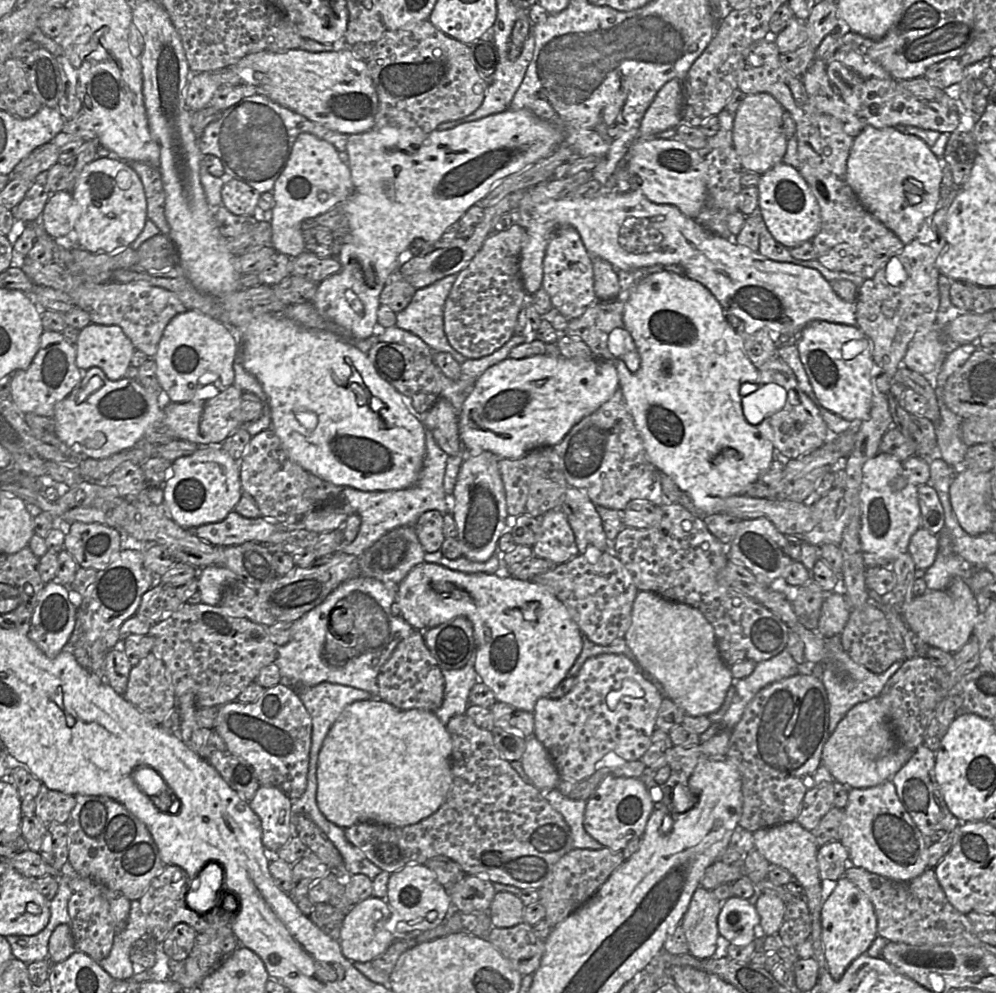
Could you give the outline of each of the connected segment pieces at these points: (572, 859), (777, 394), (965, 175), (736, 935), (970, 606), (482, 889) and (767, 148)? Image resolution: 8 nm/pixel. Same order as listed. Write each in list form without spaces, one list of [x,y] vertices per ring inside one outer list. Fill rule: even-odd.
[[[574,848],[553,866],[550,876],[538,890],[538,901],[545,908],[545,918],[551,928],[562,922],[580,908],[609,878],[612,872],[625,861],[621,851]]]
[[[775,383],[762,384],[757,391],[742,397],[744,414],[750,422],[753,415],[752,410],[756,409],[754,406],[754,404],[756,404],[761,408],[762,413],[764,414],[762,415],[762,418],[770,417],[772,414],[780,411],[784,407],[786,398],[787,393],[782,386]],[[749,409],[752,414],[749,412]]]
[[[955,130],[950,133],[942,161],[950,166],[957,186],[963,186],[968,181],[977,154],[973,131]]]
[[[731,897],[723,904],[718,916],[718,931],[730,944],[745,945],[753,942],[755,927],[760,924],[760,917],[754,905],[748,899]]]
[[[961,577],[953,579],[944,589],[927,590],[901,606],[901,614],[915,635],[926,644],[949,653],[957,652],[972,638],[979,613],[976,597]]]
[[[466,874],[448,894],[455,910],[471,913],[489,910],[496,892],[488,879]]]
[[[768,93],[746,95],[738,107],[733,120],[733,147],[743,169],[764,174],[783,162],[787,148],[787,138],[783,131],[784,109]]]

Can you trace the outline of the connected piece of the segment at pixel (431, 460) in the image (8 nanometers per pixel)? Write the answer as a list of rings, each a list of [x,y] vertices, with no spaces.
[[[425,430],[426,455],[418,481],[411,487],[387,491],[363,491],[350,486],[343,487],[340,500],[347,504],[351,512],[361,517],[361,526],[356,538],[339,550],[359,556],[384,534],[401,526],[415,526],[418,518],[426,511],[438,510],[443,515],[452,513],[453,500],[444,489],[444,475],[448,461],[446,454],[437,444],[432,432]]]

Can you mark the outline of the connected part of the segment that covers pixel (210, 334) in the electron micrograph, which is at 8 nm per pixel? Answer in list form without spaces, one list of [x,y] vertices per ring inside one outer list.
[[[187,310],[173,317],[164,330],[154,357],[158,380],[172,402],[185,403],[213,398],[234,384],[234,361],[238,350],[238,340],[223,323],[202,312]]]

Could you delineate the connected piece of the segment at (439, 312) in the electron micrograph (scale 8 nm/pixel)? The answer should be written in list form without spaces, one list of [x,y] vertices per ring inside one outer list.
[[[457,274],[448,275],[424,288],[416,290],[408,306],[396,314],[396,327],[407,330],[420,337],[433,352],[447,352],[462,364],[467,358],[450,345],[444,332],[443,323],[445,301],[456,280],[456,275]]]

